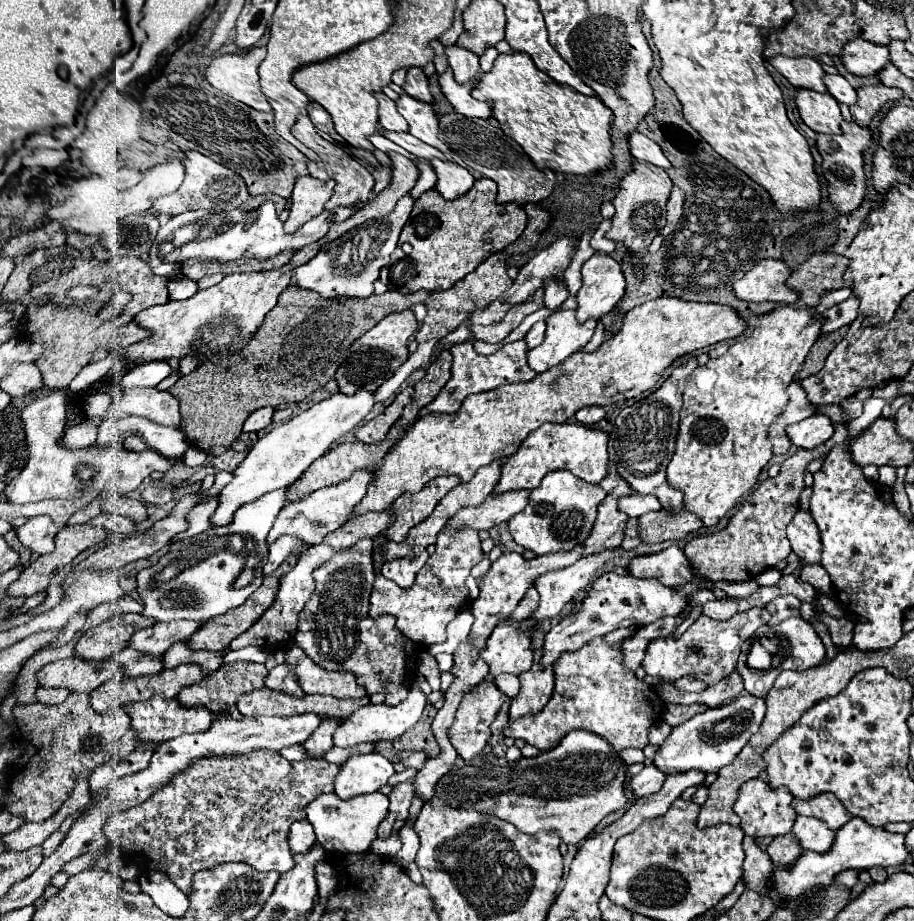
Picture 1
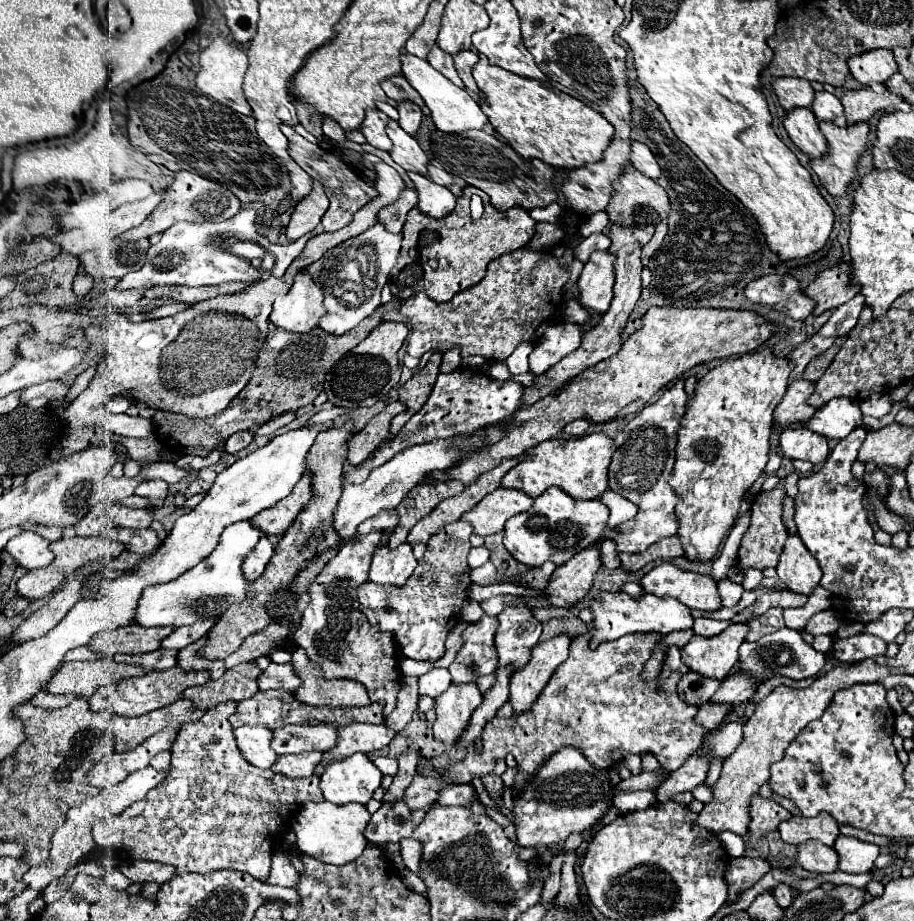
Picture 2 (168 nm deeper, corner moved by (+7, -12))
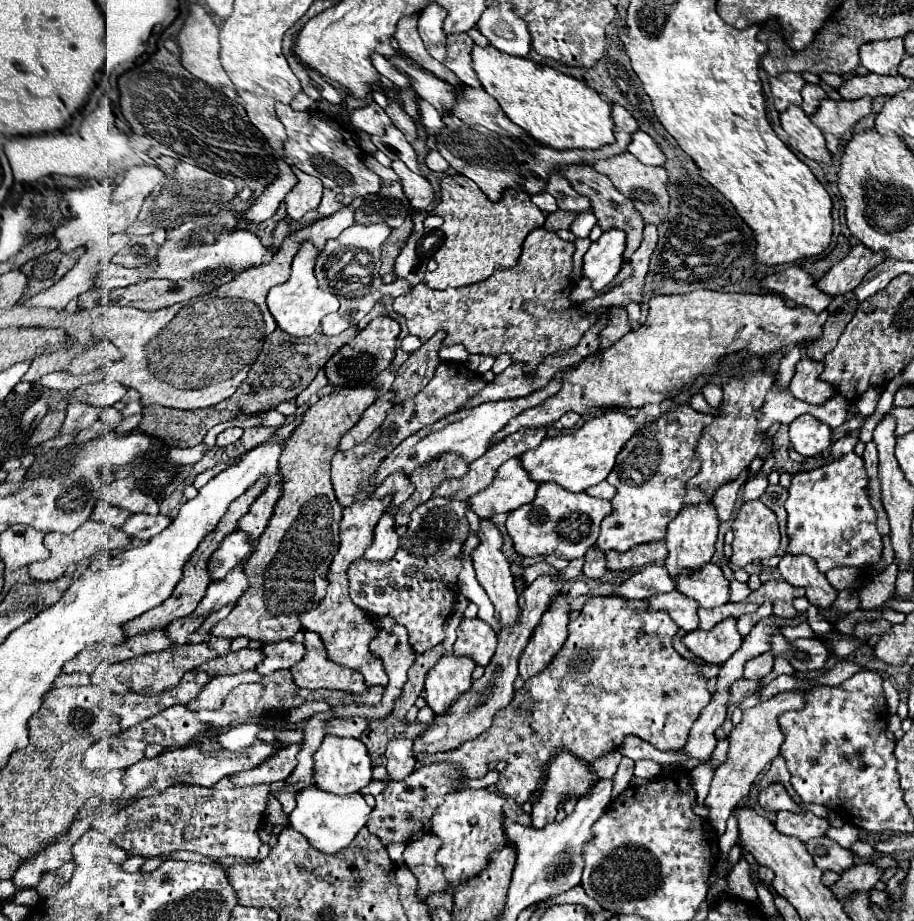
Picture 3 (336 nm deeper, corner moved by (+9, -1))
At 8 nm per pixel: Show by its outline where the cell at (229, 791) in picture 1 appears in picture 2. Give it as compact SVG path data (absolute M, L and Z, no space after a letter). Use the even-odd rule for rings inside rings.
M220 704L210 708L198 722L188 722L178 732L178 740L174 740L172 764L168 776L158 788L152 788L146 794L146 800L132 804L122 814L112 816L108 820L100 820L92 828L92 836L96 846L108 848L121 854L126 852L128 860L152 860L160 864L170 864L176 868L174 876L184 872L208 874L224 868L248 872L260 882L268 880L272 852L282 844L288 824L296 814L296 808L304 802L322 802L320 776L310 776L302 780L294 780L272 770L262 770L252 766L236 746L236 738L232 734L232 726L228 716L236 712L236 704Z

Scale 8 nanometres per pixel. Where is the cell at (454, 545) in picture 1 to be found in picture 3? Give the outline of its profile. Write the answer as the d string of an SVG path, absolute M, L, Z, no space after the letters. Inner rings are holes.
M432 497L430 501L418 505L410 513L410 523L406 535L400 539L404 543L392 561L368 561L360 557L360 561L354 561L348 569L350 579L350 599L364 609L366 613L374 617L390 615L396 623L406 627L410 645L416 649L416 653L424 653L426 649L438 645L444 641L442 625L452 613L454 601L458 597L458 573L462 569L462 545L466 537L470 535L470 527L466 521L466 501L458 501L454 497Z

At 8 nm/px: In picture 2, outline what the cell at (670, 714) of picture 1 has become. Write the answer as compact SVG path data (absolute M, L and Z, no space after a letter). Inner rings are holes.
M706 702L698 708L698 714L694 716L694 722L702 724L706 730L714 730L720 726L720 722L724 720L724 716L732 710L734 706L728 704L714 704L714 702Z

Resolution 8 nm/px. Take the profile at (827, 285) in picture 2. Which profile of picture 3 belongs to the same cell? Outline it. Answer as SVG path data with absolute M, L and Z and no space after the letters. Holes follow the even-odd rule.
M856 245L848 253L848 257L836 263L816 285L832 297L854 291L856 285L860 285L862 277L876 265L880 265L884 259L886 259L884 253L870 251L866 245Z

